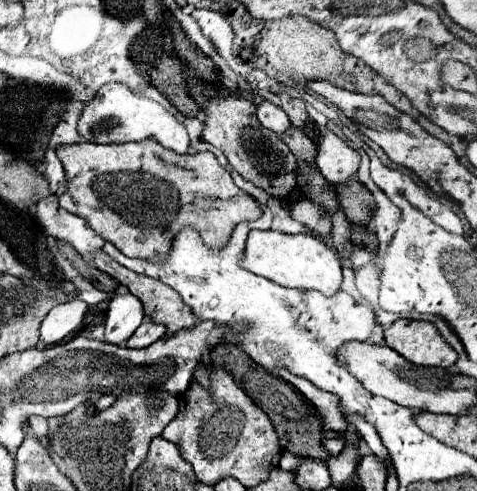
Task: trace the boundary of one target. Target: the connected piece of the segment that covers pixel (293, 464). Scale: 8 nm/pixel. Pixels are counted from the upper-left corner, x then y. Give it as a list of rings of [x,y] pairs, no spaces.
[[[287,450],[282,453],[279,467],[284,471],[293,471],[300,463],[300,456],[295,455]]]

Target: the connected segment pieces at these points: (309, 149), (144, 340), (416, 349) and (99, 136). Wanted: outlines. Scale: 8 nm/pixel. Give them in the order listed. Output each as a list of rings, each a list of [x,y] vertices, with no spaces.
[[[291,125],[291,129],[287,129],[287,133],[281,135],[281,139],[283,139],[283,143],[291,149],[291,153],[297,159],[309,161],[309,163],[315,159],[315,153],[317,153],[315,143],[301,129],[297,129],[297,127]]]
[[[143,321],[137,331],[129,337],[129,341],[125,343],[127,347],[131,349],[143,349],[143,347],[149,347],[151,343],[155,343],[157,339],[161,339],[165,335],[165,327],[159,325],[159,323],[153,323],[153,321]]]
[[[397,319],[385,331],[385,343],[415,365],[451,367],[457,361],[457,351],[429,321]]]
[[[107,83],[103,85],[95,99],[85,105],[79,119],[79,133],[85,141],[95,143],[127,143],[127,141],[145,141],[155,139],[163,147],[175,153],[189,151],[189,135],[183,123],[179,123],[161,103],[137,95],[125,83]]]

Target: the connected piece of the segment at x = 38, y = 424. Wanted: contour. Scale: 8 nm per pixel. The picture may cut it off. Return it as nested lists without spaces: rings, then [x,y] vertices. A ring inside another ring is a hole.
[[[31,417],[31,419],[29,419],[29,427],[31,427],[31,431],[35,433],[35,437],[37,437],[39,441],[43,441],[43,439],[47,437],[47,433],[49,433],[47,419],[43,419],[43,417]]]

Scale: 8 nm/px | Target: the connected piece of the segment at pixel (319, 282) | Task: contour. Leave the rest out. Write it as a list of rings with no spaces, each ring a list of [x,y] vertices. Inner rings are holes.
[[[251,231],[241,265],[257,275],[263,275],[283,287],[317,289],[323,295],[335,295],[341,287],[343,273],[339,255],[311,233],[287,235],[279,231]]]

